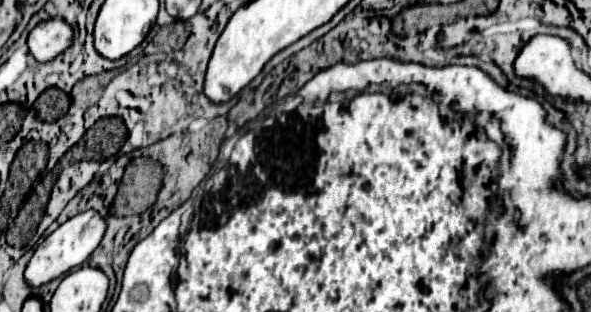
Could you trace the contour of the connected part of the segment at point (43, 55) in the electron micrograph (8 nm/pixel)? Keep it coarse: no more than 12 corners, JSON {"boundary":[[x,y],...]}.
{"boundary":[[49,19],[29,33],[37,61],[51,61],[71,45],[65,21]]}

